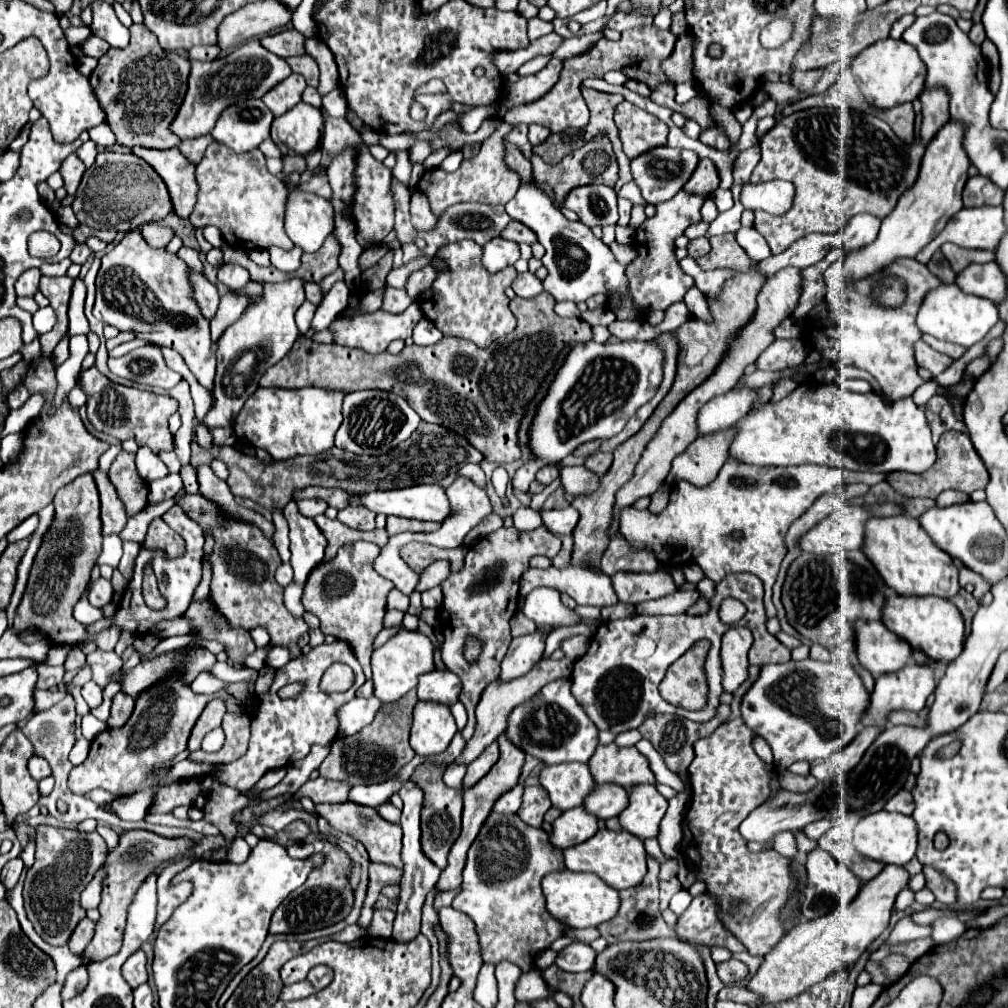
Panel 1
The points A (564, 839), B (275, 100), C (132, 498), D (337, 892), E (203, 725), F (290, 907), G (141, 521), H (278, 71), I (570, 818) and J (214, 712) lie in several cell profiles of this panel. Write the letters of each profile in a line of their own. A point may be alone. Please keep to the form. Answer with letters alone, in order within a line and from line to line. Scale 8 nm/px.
A I
B
C
D F
E J
G
H

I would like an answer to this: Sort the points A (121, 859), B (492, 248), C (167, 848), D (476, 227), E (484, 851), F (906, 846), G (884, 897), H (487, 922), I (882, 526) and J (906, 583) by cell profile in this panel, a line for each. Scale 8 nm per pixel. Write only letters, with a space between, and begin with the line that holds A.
A C
B
D
E H
F
G
I J

